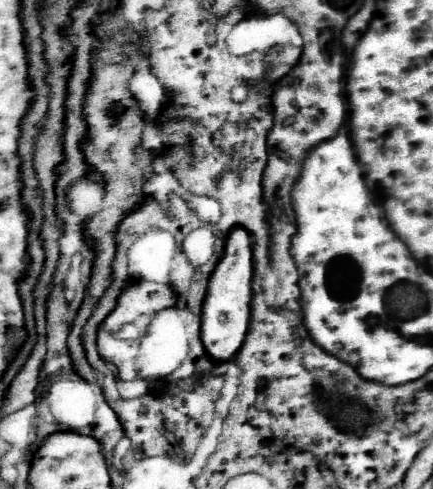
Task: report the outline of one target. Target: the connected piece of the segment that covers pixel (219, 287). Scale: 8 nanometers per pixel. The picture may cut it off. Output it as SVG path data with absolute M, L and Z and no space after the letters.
M235 225L227 235L225 253L209 277L209 289L203 303L201 339L213 361L233 359L239 347L243 345L249 325L251 277L253 277L253 237L245 227Z

